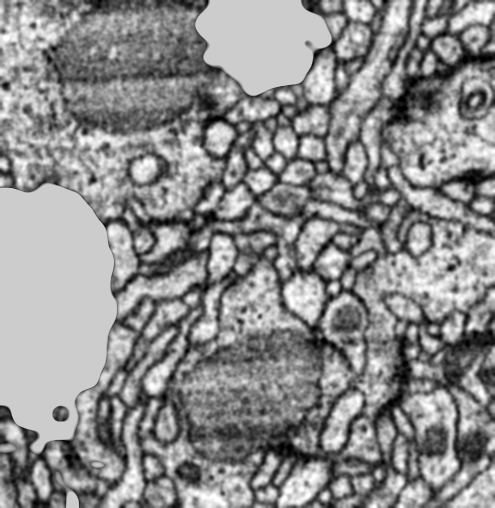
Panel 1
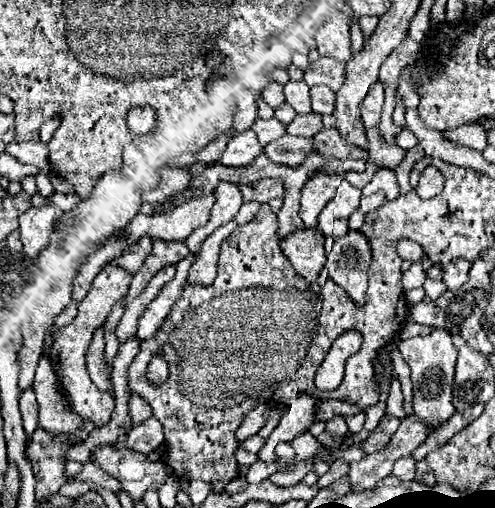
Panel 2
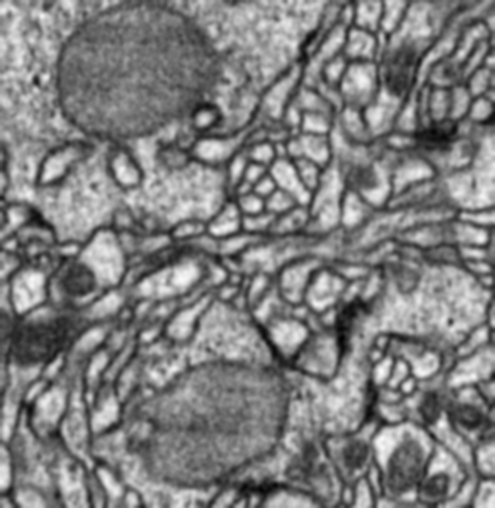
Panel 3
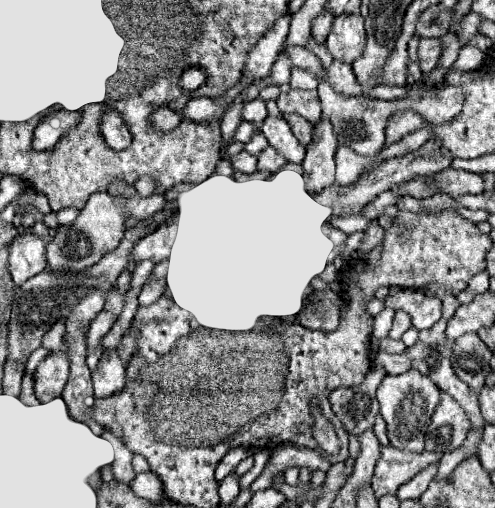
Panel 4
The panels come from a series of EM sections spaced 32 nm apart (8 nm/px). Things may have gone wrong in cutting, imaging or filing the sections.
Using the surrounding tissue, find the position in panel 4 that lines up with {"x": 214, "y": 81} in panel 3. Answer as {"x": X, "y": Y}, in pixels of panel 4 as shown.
{"x": 202, "y": 41}

